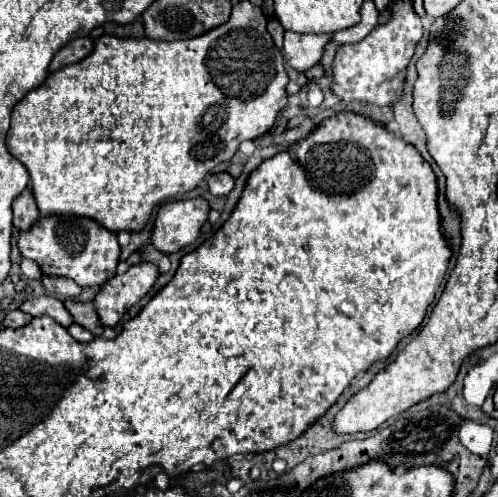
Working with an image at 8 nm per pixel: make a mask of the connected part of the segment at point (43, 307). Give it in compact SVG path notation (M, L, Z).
M41 295L41 297L33 297L33 299L27 299L21 307L19 307L23 313L29 313L33 317L41 317L41 315L51 315L57 323L61 323L63 327L69 327L73 323L73 317L71 313L65 309L63 301L57 299L57 297L51 297L51 295Z

